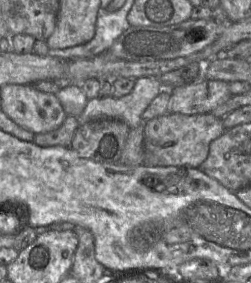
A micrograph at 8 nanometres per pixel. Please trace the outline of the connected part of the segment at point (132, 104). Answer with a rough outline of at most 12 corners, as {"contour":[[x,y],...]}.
{"contour":[[158,77],[138,78],[121,98],[89,99],[79,125],[118,119],[130,129],[163,89]]}

